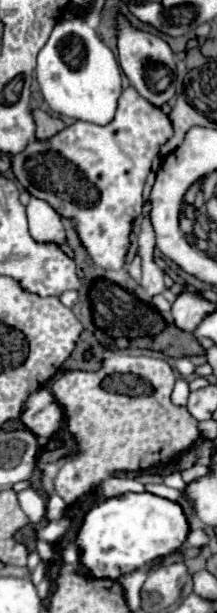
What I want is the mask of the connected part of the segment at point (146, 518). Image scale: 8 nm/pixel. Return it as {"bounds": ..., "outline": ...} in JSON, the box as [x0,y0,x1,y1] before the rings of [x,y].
{"bounds":[74,493,188,579],"outline":[[[122,493],[110,497],[84,513],[74,537],[80,563],[98,579],[118,579],[144,563],[170,555],[188,537],[188,521],[182,507],[152,493]]]}

